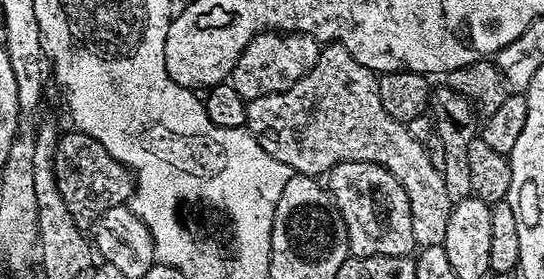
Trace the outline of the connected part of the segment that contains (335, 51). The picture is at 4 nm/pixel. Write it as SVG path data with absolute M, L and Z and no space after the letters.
M337 42L319 51L318 64L287 92L277 92L249 101L246 131L251 132L276 162L284 162L291 173L315 178L344 162L379 164L404 186L412 210L414 242L419 249L443 246L448 234L451 203L444 187L442 169L429 156L427 145L416 142L407 125L396 122L380 98L378 76L360 66Z

